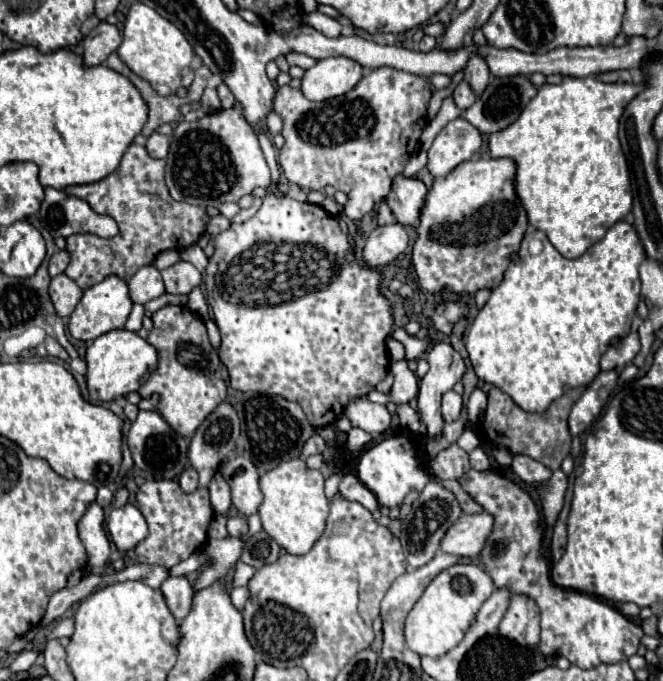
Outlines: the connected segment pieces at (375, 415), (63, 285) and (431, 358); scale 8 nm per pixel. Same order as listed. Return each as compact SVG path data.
M358 396L350 400L344 406L344 416L352 422L352 426L358 426L370 434L382 434L390 426L390 414L386 406L370 402L366 396Z
M58 274L56 278L52 278L48 294L50 294L50 300L52 300L56 312L62 318L68 318L72 314L72 310L76 308L78 300L82 298L80 286L74 280L70 280L66 274Z
M434 340L426 350L426 360L430 370L418 384L418 410L420 420L426 424L430 436L438 436L444 420L440 416L440 396L462 378L466 372L464 358L446 342Z

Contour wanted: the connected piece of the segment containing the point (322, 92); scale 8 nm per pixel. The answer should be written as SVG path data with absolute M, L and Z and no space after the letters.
M334 56L318 60L312 68L304 72L302 94L308 100L320 102L340 94L346 94L362 78L362 66L346 56Z

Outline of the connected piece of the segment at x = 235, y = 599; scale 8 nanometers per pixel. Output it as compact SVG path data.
M232 588L230 600L232 600L232 604L234 604L238 610L242 610L244 604L246 604L246 600L248 600L248 590L246 590L246 588Z

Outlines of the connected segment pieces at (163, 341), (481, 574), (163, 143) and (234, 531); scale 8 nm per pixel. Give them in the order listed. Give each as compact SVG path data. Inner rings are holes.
M168 304L152 314L152 330L148 344L158 352L158 366L140 386L140 398L158 396L156 410L180 436L192 436L204 418L226 400L226 382L222 378L222 364L212 348L204 320L200 320L188 306Z
M454 564L442 570L426 586L424 594L406 618L406 646L420 656L442 656L464 638L468 624L474 620L474 614L480 610L490 592L494 592L492 578L476 564Z
M154 132L146 142L146 150L152 158L166 158L166 154L168 154L168 136L162 136L162 134Z
M236 516L236 518L228 518L228 532L234 538L246 536L248 534L248 522L244 516Z

